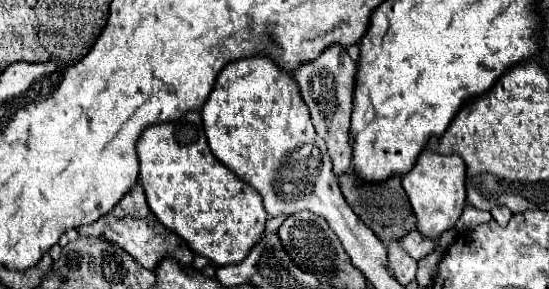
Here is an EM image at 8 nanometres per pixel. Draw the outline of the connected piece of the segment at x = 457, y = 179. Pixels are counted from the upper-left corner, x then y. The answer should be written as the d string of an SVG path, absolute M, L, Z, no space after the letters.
M424 150L414 168L402 178L404 190L410 198L412 210L418 218L418 230L424 236L438 238L442 232L454 228L466 206L466 164L458 154L434 154Z

